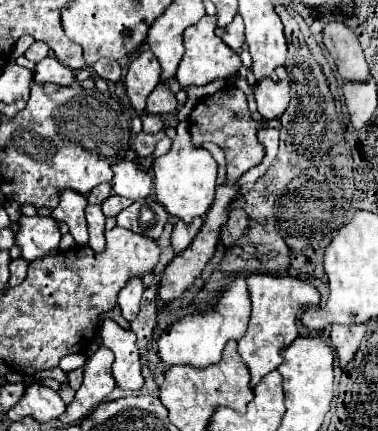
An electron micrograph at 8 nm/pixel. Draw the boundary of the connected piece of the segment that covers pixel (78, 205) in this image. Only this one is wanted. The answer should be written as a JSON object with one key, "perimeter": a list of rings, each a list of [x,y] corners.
{"perimeter":[[[63,191],[59,207],[53,211],[53,217],[57,221],[63,221],[69,225],[69,233],[75,237],[75,241],[79,245],[85,245],[89,239],[87,221],[85,221],[85,207],[87,207],[87,199],[81,193]]]}

